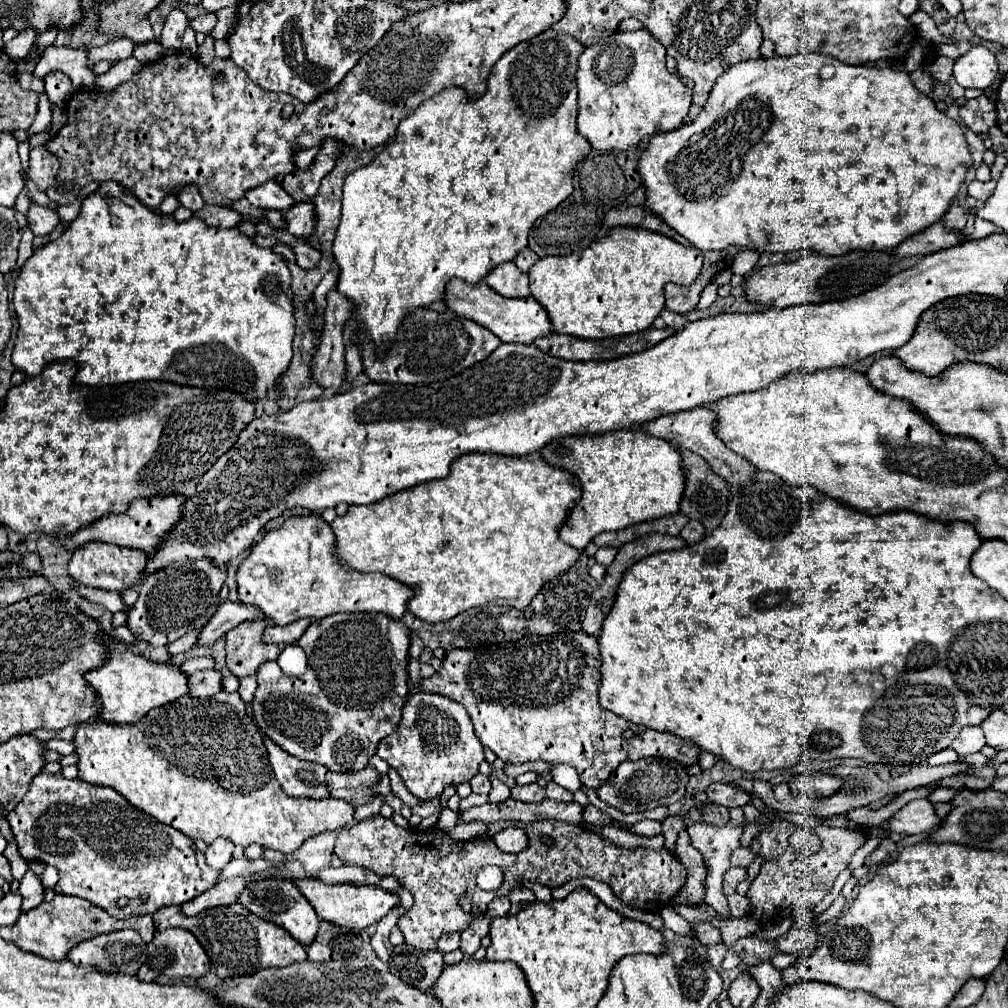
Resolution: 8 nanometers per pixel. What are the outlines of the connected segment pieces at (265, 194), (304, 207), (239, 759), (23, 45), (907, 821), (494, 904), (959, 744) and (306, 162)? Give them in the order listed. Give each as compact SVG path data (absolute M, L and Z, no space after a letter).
M272 180L272 182L266 182L262 186L256 186L252 190L248 190L248 202L256 208L264 208L264 210L282 210L286 212L294 202L292 198Z
M298 202L286 214L284 220L288 222L286 230L292 236L312 236L314 232L314 206L312 202Z
M222 690L210 698L186 694L176 702L150 710L136 724L86 722L78 726L72 744L78 756L78 778L94 786L116 790L132 806L154 816L158 822L180 830L192 840L200 838L206 844L224 836L244 848L262 844L290 854L298 850L304 840L324 830L336 830L348 824L354 816L354 808L346 800L308 800L284 794L272 772L262 734L238 692Z
M26 28L26 30L20 32L12 42L8 42L8 44L4 46L4 52L6 52L10 58L14 58L14 60L22 60L22 58L28 56L28 52L30 52L32 44L36 42L36 38L38 38L38 34L36 34L32 28Z
M926 798L910 800L888 820L890 832L898 834L928 834L938 824L940 818L936 816L934 806Z
M494 898L490 904L488 904L488 914L494 918L494 916L504 916L508 914L510 910L510 900L508 898Z
M964 726L958 736L952 742L952 748L964 756L964 754L972 754L972 752L980 752L984 746L984 734L980 726Z
M308 148L308 150L300 150L300 152L298 152L296 156L294 156L294 162L296 162L296 166L298 166L300 170L306 170L306 168L310 168L310 164L314 162L316 154L318 154L318 148Z

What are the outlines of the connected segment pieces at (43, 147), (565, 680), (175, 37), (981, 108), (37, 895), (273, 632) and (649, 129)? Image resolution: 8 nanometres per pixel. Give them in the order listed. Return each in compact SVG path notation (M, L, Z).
M48 142L36 146L30 150L30 168L28 176L38 184L38 188L44 192L48 186L56 184L56 172L60 170L60 160L48 150Z
M566 630L566 632L560 632L560 634L552 634L552 636L524 636L516 642L502 642L502 644L496 644L492 648L486 648L486 650L450 650L446 654L446 658L442 660L442 668L440 668L440 674L434 672L430 678L420 678L420 684L418 684L420 690L426 690L426 692L434 692L434 694L442 694L442 696L448 696L450 700L462 704L472 722L474 722L474 732L476 736L480 738L480 742L484 746L488 746L498 758L502 758L504 762L510 762L510 764L526 764L526 762L534 762L534 760L546 760L546 762L552 762L552 764L570 764L576 768L582 784L586 788L596 788L600 786L600 782L608 782L608 774L612 774L612 770L616 770L616 766L620 766L620 762L626 762L626 760L640 760L640 758L648 758L648 756L664 756L664 758L672 758L672 760L678 760L686 766L690 764L698 764L700 760L700 752L702 750L696 750L696 744L694 742L688 742L676 734L668 734L668 732L656 732L652 728L644 728L644 726L638 726L634 722L628 722L626 718L618 718L616 714L608 714L608 710L600 710L600 702L598 702L598 688L600 688L600 642L596 636L590 636L590 634L584 634L582 630L580 632L572 632L572 630Z
M174 8L166 22L164 22L164 30L162 30L162 46L168 54L172 52L178 52L180 50L180 42L182 42L182 34L184 34L184 28L188 26L188 18L184 14L182 8Z
M986 94L976 100L966 100L966 104L960 106L960 116L964 124L976 134L984 134L996 126L994 102Z
M28 870L24 874L24 878L20 880L20 894L22 894L22 910L24 912L28 912L44 902L44 888L32 870Z
M302 618L298 622L292 622L292 624L286 624L286 626L278 626L278 624L270 624L266 630L264 630L264 636L262 640L264 642L274 642L278 646L286 646L286 644L294 644L302 638L304 630L312 624L310 618Z
M614 32L604 42L588 46L578 58L578 132L596 150L628 150L654 132L670 132L684 124L690 110L692 90L666 70L666 48L648 32Z

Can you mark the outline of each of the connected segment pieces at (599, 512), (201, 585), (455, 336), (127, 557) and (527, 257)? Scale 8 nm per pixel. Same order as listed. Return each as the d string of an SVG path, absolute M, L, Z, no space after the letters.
M616 430L616 432L598 434L598 436L568 436L568 438L550 442L540 454L548 464L560 466L572 472L582 484L582 500L570 512L570 516L560 528L560 540L578 550L584 550L586 544L600 532L628 528L644 520L656 520L656 518L674 514L680 508L680 498L684 494L684 470L680 466L680 454L666 440L654 438L646 432Z
M196 558L182 568L164 568L148 574L140 584L138 602L128 612L128 628L138 640L146 640L152 646L162 646L182 638L188 630L202 628L220 606L220 588L224 586L226 572L220 566L212 566L206 558Z
M416 310L400 328L398 342L392 350L378 360L374 356L374 346L364 340L362 360L366 374L372 382L398 382L398 384L428 384L444 378L452 378L464 368L474 366L476 362L488 358L498 346L496 338L488 328L476 324L470 318L458 316L454 312L434 312L434 310Z
M88 542L74 550L72 560L68 562L68 574L76 582L90 586L90 588L124 592L124 590L136 586L144 578L144 568L146 568L148 560L150 560L150 556L146 556L142 550L136 550L136 548L120 548L114 544Z
M524 248L524 250L516 256L514 264L516 264L522 272L528 272L528 270L530 270L530 266L532 266L536 260L538 260L538 254L536 254L536 252L532 252L530 248Z

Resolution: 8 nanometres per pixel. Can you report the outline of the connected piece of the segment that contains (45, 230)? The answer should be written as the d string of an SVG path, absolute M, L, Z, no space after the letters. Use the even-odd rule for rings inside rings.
M30 204L26 218L28 218L28 226L34 232L34 236L50 234L56 228L56 224L60 222L58 214L52 208L38 206L38 204Z

